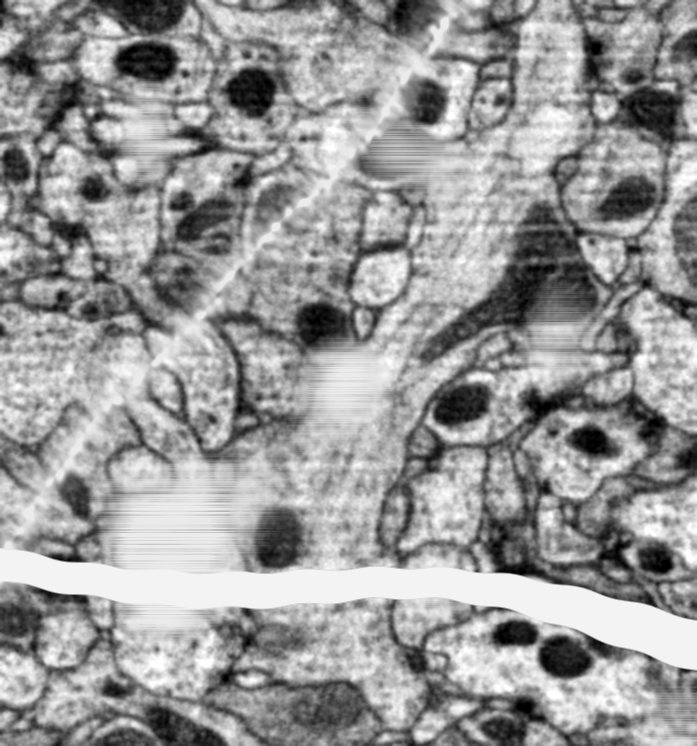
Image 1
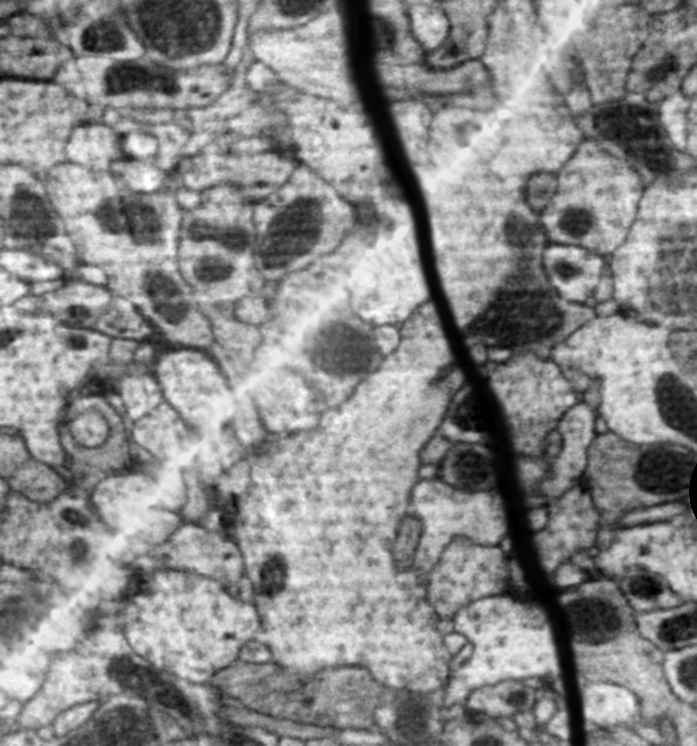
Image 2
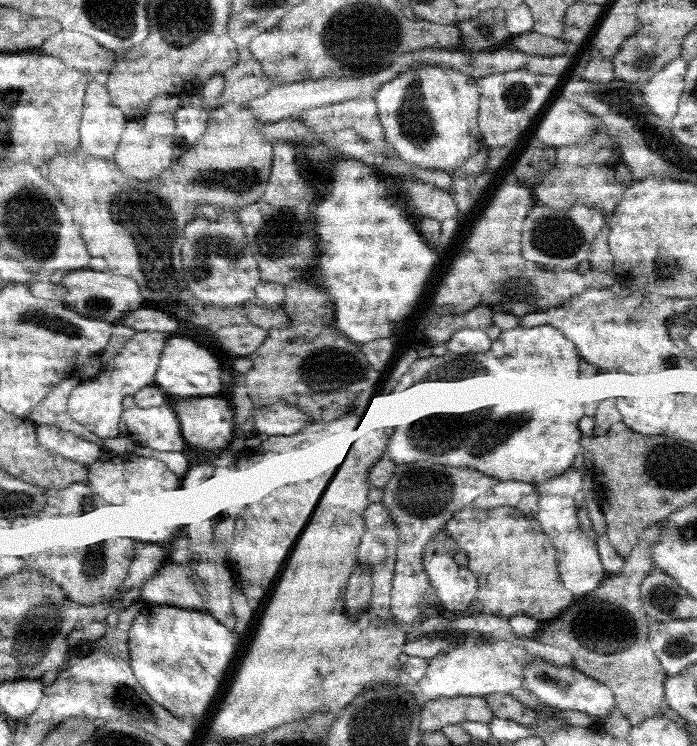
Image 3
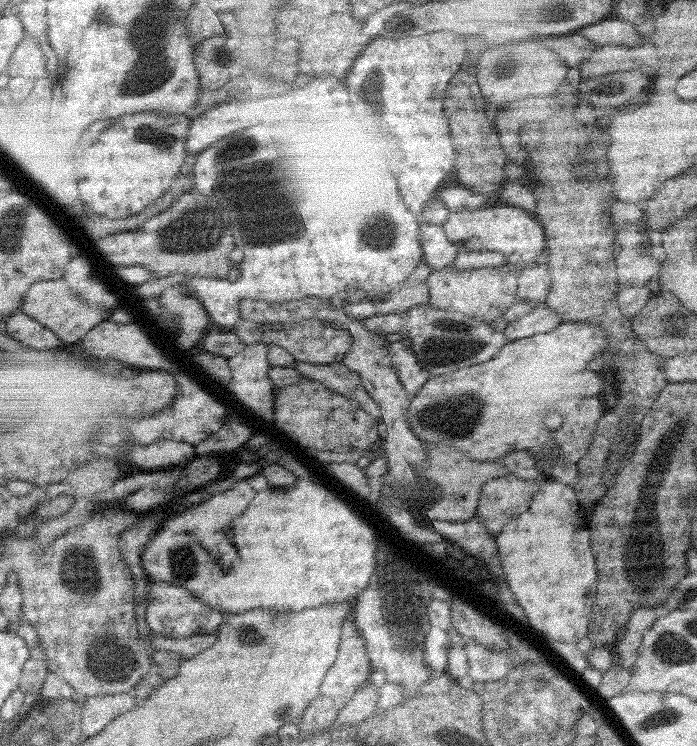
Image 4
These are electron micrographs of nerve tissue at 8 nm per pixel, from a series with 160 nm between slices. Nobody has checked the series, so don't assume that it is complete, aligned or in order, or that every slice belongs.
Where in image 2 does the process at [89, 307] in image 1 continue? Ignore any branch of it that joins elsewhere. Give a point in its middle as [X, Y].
[122, 322]

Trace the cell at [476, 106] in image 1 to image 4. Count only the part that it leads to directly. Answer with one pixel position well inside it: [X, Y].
[506, 72]

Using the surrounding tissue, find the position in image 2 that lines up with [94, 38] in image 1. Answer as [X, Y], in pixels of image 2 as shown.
[101, 61]

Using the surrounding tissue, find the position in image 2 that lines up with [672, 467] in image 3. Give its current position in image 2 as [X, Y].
[662, 467]

